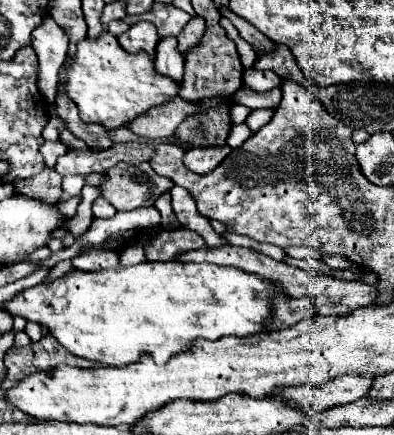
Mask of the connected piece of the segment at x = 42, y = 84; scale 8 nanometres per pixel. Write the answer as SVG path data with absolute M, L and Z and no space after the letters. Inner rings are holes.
M51 16L33 32L33 48L39 58L39 90L51 104L57 94L59 68L65 62L69 39Z

